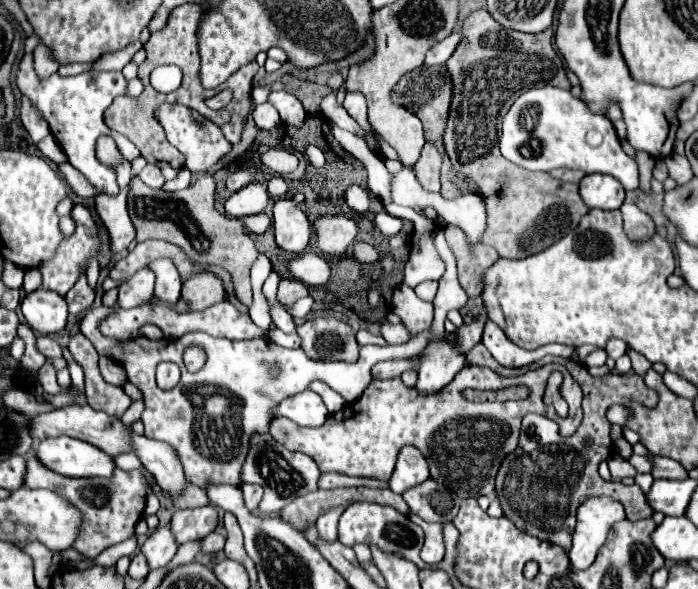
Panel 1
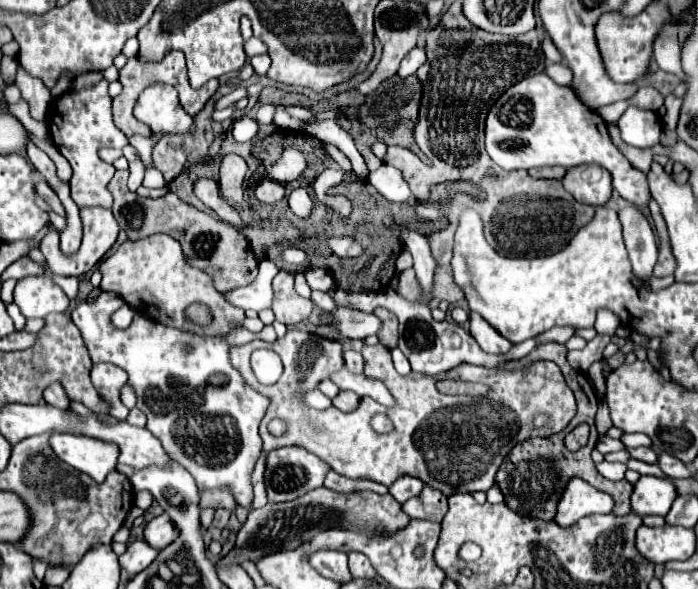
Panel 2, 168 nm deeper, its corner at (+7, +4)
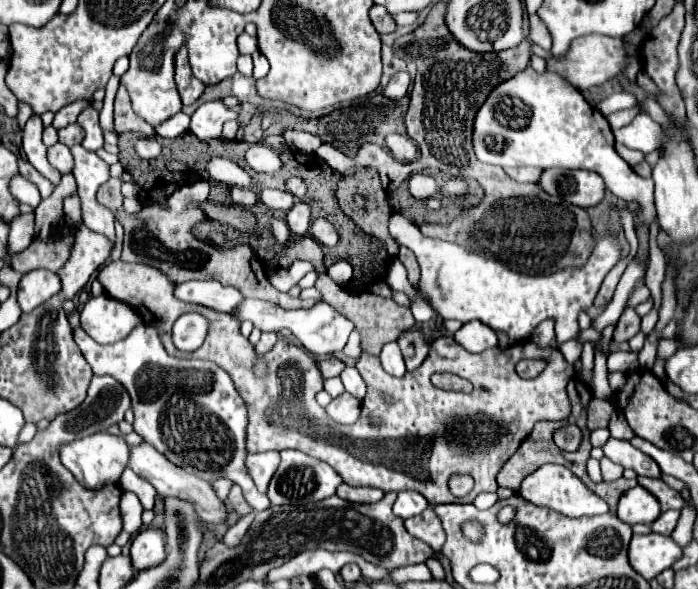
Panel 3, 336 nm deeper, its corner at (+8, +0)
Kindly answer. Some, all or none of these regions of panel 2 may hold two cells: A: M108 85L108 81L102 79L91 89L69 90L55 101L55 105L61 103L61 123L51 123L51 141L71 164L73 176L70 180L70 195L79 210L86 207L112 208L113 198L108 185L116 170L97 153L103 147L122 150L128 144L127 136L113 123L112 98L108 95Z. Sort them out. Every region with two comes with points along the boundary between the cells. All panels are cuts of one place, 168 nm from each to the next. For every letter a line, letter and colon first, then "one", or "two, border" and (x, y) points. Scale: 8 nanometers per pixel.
A: one

